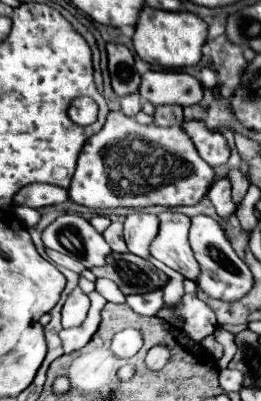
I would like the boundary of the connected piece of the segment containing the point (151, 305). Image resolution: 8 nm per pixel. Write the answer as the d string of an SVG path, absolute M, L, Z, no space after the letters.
M157 289L157 291L151 291L151 293L145 293L145 295L127 295L125 297L125 303L139 315L153 315L157 311L159 305L163 305L163 291Z

